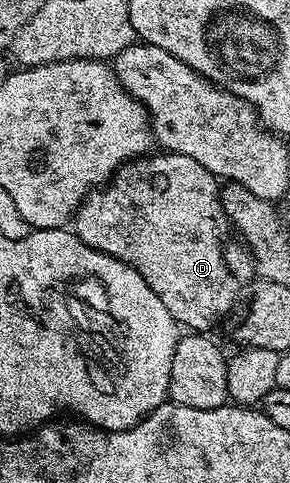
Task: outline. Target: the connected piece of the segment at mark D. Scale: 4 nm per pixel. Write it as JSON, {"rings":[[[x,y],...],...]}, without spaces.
{"rings":[[[157,151],[152,155],[146,155],[125,162],[125,164],[109,178],[106,184],[94,189],[93,192],[82,201],[76,213],[73,214],[71,229],[72,232],[76,233],[80,241],[87,243],[87,247],[91,247],[100,253],[111,255],[115,259],[119,259],[124,265],[130,265],[132,269],[139,271],[139,275],[143,275],[147,287],[151,287],[151,291],[155,295],[159,295],[159,299],[163,299],[163,307],[167,307],[167,311],[171,311],[171,315],[177,320],[178,326],[185,328],[186,325],[186,330],[189,331],[209,331],[209,328],[211,328],[216,321],[223,320],[224,317],[232,311],[233,304],[236,303],[237,296],[241,293],[241,285],[247,284],[246,286],[248,286],[255,277],[255,262],[250,256],[249,250],[238,244],[234,234],[231,232],[230,221],[225,216],[222,190],[219,186],[217,187],[217,185],[219,185],[218,178],[214,177],[211,171],[207,171],[199,163],[195,163],[195,159],[191,159],[182,153]]]}

